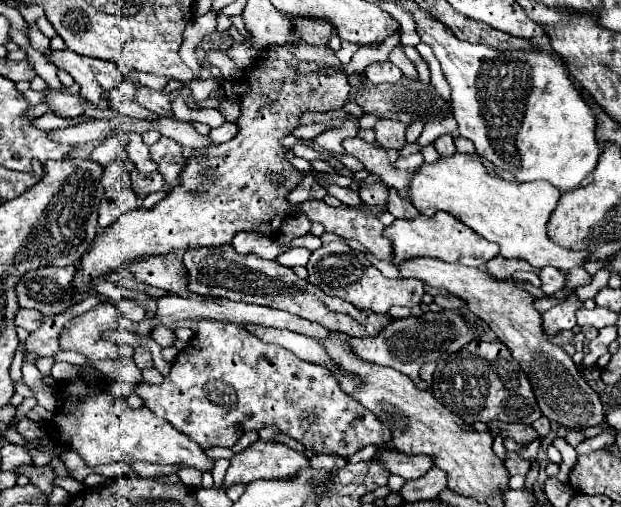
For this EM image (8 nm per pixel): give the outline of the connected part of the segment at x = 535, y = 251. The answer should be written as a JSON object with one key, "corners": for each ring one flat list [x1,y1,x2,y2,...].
{"corners":[[461,153,447,159,439,157,435,165,425,163,411,183,411,203,421,211,421,215,431,217,437,211,447,211,487,241,497,243,503,257,523,259,535,269,543,269,547,265,559,269,565,275,565,287,575,291,593,281,593,275,585,269,591,251,573,251,551,243,547,223,559,197,561,191,547,181,511,183,501,177,491,177,479,159]]}

